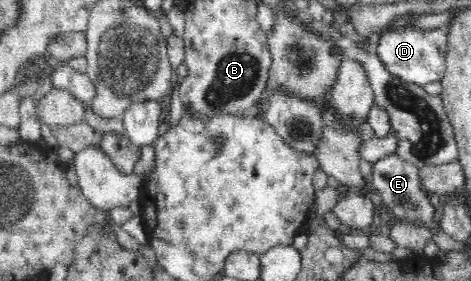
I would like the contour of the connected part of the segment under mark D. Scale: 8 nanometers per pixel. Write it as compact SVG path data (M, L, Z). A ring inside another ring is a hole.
M446 28L391 30L380 37L374 51L385 64L385 68L403 81L420 86L440 81L446 71L445 49L447 49Z

